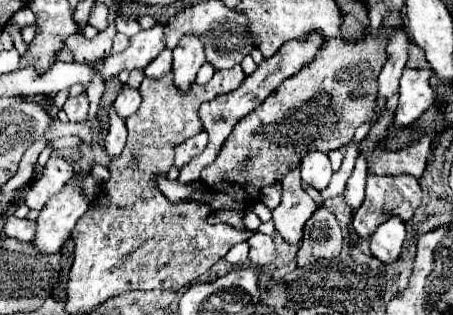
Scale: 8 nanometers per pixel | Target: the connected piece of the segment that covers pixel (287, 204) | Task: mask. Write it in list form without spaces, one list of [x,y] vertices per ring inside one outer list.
[[[293,169],[283,181],[283,199],[281,205],[273,211],[273,225],[289,245],[301,245],[303,225],[317,209],[315,201],[301,189],[299,169]]]

